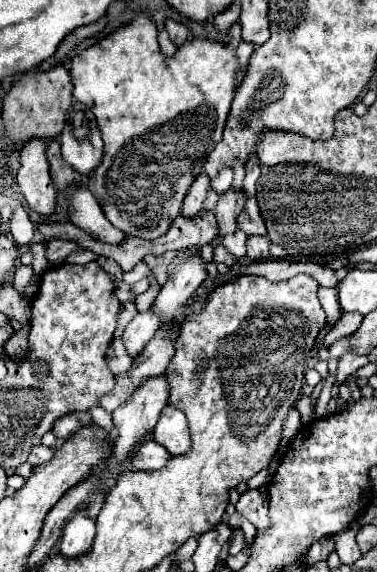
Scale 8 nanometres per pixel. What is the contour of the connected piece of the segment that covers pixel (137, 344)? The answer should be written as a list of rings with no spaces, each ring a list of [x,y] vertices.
[[[150,309],[146,313],[138,313],[128,323],[128,327],[122,335],[122,341],[124,341],[130,357],[138,357],[142,353],[142,349],[154,337],[158,327],[162,327],[162,323],[158,323],[158,319],[154,319],[154,315],[150,315]]]

